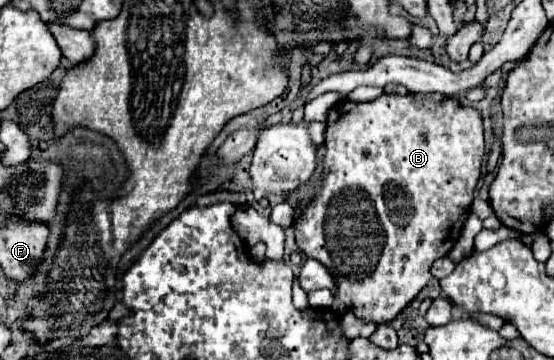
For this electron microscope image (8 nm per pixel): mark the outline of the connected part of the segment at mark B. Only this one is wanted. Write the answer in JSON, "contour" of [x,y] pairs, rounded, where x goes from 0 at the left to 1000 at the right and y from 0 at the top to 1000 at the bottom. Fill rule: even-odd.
{"contour":[[[691,261],[681,278],[659,283],[659,289],[616,278],[590,317],[587,411],[590,411],[590,428],[583,439],[587,500],[583,500],[576,533],[569,539],[569,550],[547,578],[547,589],[529,617],[536,683],[554,717],[565,717],[565,722],[587,733],[587,744],[594,744],[594,756],[601,761],[601,778],[605,778],[605,828],[616,833],[626,850],[626,861],[641,872],[644,889],[673,894],[677,906],[702,900],[731,861],[731,850],[760,811],[760,800],[782,778],[782,767],[774,756],[778,733],[789,717],[807,711],[814,700],[818,678],[825,672],[825,661],[832,650],[836,617],[847,600],[854,522],[868,489],[868,456],[872,456],[872,428],[875,428],[868,317],[847,294],[832,294],[825,283],[825,272],[789,267],[789,261],[731,261],[731,267]]]}

